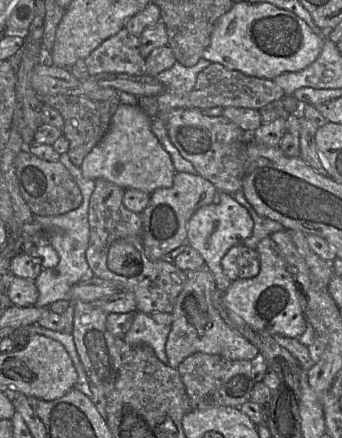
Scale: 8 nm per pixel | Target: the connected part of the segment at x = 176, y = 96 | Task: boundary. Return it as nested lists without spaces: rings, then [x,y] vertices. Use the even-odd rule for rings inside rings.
[[[201,58],[194,66],[185,67],[178,61],[175,64],[155,76],[161,82],[165,91],[158,95],[158,115],[151,119],[151,129],[164,149],[171,156],[173,165],[177,172],[198,174],[193,164],[182,157],[179,150],[169,139],[166,121],[168,114],[178,108],[193,108],[189,99],[189,93],[194,88],[197,75],[211,62]]]

